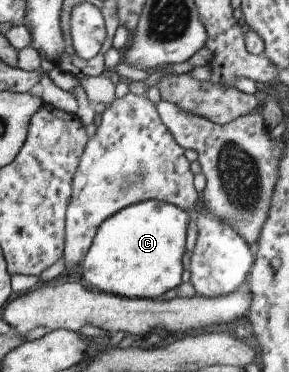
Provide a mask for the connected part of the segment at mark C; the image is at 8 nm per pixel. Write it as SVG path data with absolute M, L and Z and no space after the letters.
M145 200L109 216L96 231L91 249L79 263L80 277L99 291L126 298L157 298L165 291L175 289L181 283L181 266L184 253L185 229L187 229L188 212L170 203L157 200Z

